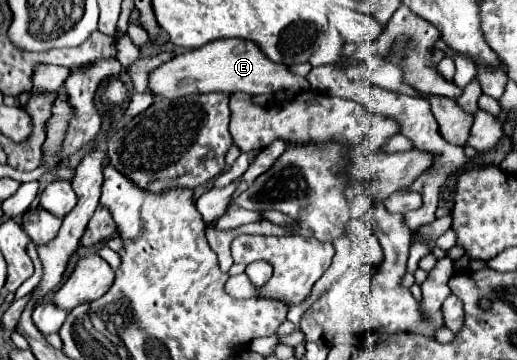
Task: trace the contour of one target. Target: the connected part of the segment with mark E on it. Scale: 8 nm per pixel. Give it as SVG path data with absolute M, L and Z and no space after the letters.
M228 40L228 42L208 42L208 46L202 46L198 50L188 50L184 54L178 54L176 58L170 58L168 62L154 68L148 76L148 92L152 96L162 98L182 98L188 94L210 94L210 92L248 92L248 94L272 94L280 88L286 88L290 92L310 90L310 84L306 78L294 76L286 66L268 62L252 42L240 42L240 40Z

